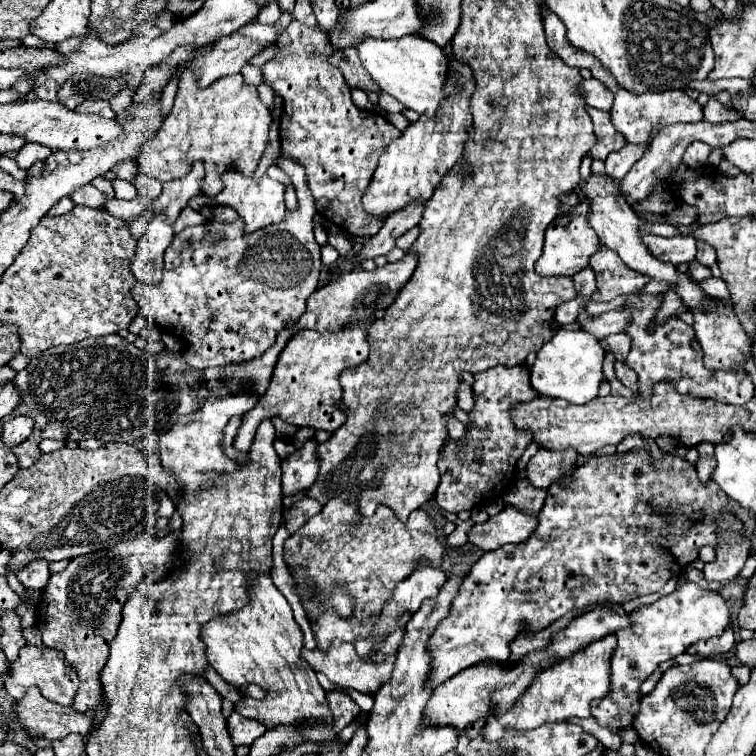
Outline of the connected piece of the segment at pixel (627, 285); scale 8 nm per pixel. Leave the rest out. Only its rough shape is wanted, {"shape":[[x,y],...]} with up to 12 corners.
{"shape":[[607,247],[591,257],[601,301],[629,295],[647,283]]}

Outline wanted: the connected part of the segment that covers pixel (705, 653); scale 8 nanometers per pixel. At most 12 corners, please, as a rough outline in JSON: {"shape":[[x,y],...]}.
{"shape":[[729,627],[723,635],[695,643],[689,653],[719,657],[735,645]]}

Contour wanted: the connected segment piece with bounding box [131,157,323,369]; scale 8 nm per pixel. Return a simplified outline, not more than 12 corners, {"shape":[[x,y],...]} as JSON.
{"shape":[[315,201],[177,233],[138,314],[195,369],[261,357],[319,287]]}

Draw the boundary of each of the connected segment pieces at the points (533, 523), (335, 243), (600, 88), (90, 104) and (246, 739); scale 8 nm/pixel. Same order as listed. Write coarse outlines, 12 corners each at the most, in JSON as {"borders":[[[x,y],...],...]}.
{"borders":[[[505,505],[495,519],[475,525],[469,543],[493,551],[525,541],[537,517]],[[328,232],[328,243],[341,256],[349,255],[353,243],[348,237]],[[595,77],[583,79],[577,91],[585,103],[609,111],[613,93]],[[87,99],[77,113],[115,117],[107,99]],[[233,711],[227,719],[235,745],[251,745],[267,727]]]}

